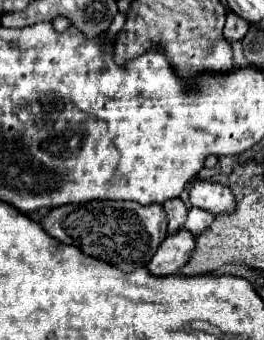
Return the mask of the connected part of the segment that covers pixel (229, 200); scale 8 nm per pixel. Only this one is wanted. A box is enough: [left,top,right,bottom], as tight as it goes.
[189,180,235,216]

